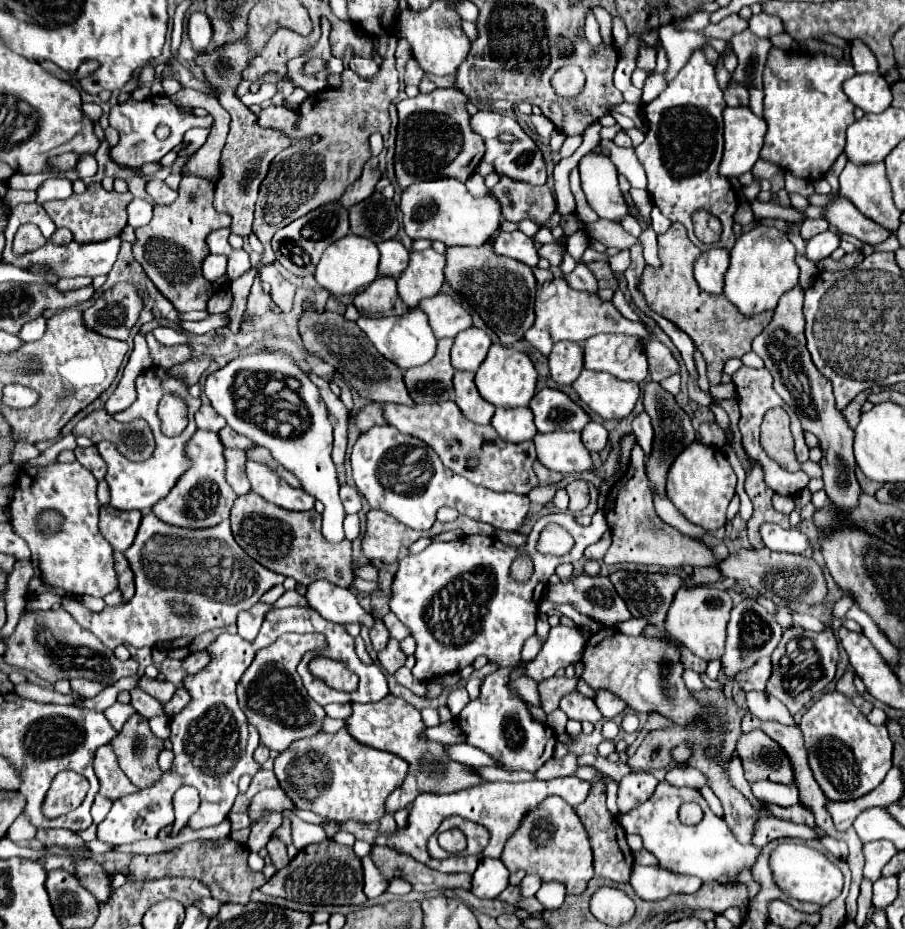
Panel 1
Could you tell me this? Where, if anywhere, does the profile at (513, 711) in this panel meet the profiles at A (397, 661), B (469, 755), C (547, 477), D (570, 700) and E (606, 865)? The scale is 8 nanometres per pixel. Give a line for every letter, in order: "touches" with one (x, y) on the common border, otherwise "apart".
A: apart
B: touches (483, 750)
C: apart
D: apart
E: apart

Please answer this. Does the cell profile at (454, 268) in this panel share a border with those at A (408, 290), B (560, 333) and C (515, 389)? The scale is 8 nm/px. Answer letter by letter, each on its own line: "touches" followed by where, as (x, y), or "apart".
A: touches (444, 268)
B: touches (534, 313)
C: touches (505, 345)

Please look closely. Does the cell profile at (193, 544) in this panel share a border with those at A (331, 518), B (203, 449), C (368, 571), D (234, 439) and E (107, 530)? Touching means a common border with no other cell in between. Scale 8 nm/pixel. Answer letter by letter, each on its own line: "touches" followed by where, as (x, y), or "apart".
A: apart
B: touches (184, 526)
C: touches (250, 555)
D: apart
E: touches (135, 535)

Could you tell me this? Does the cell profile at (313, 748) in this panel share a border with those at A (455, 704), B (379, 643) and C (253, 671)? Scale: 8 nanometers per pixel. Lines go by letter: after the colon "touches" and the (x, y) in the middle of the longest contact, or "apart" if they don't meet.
A: apart
B: apart
C: touches (299, 739)

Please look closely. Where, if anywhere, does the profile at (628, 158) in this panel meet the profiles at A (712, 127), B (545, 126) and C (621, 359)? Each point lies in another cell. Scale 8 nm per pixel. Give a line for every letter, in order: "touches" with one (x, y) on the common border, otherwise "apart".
A: touches (642, 167)
B: apart
C: apart

